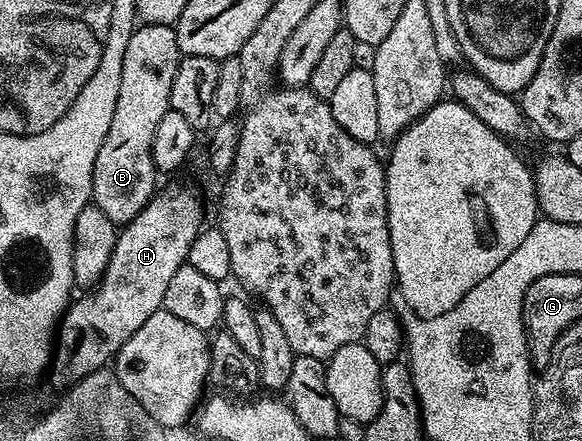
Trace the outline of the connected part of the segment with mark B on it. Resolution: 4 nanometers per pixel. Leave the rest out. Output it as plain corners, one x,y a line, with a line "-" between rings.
145,24
134,29
131,38
127,42
127,50
123,50
123,74
119,74
119,98
115,98
115,118
111,118
111,130
107,130
107,138
103,142
103,146
99,146
99,154
95,158
93,195
91,197
92,203
97,204
99,210
103,210
103,214
107,214
107,218
111,218
111,222
118,226
129,225
149,205
150,200
155,195
155,189
158,187
156,184
157,179
159,179
159,173
153,161
153,143
155,142
155,134
159,130
159,122
163,122
163,114
171,111
169,107
169,103
171,102
171,82
175,82
175,70
179,66
181,57
177,31
172,25
168,24

